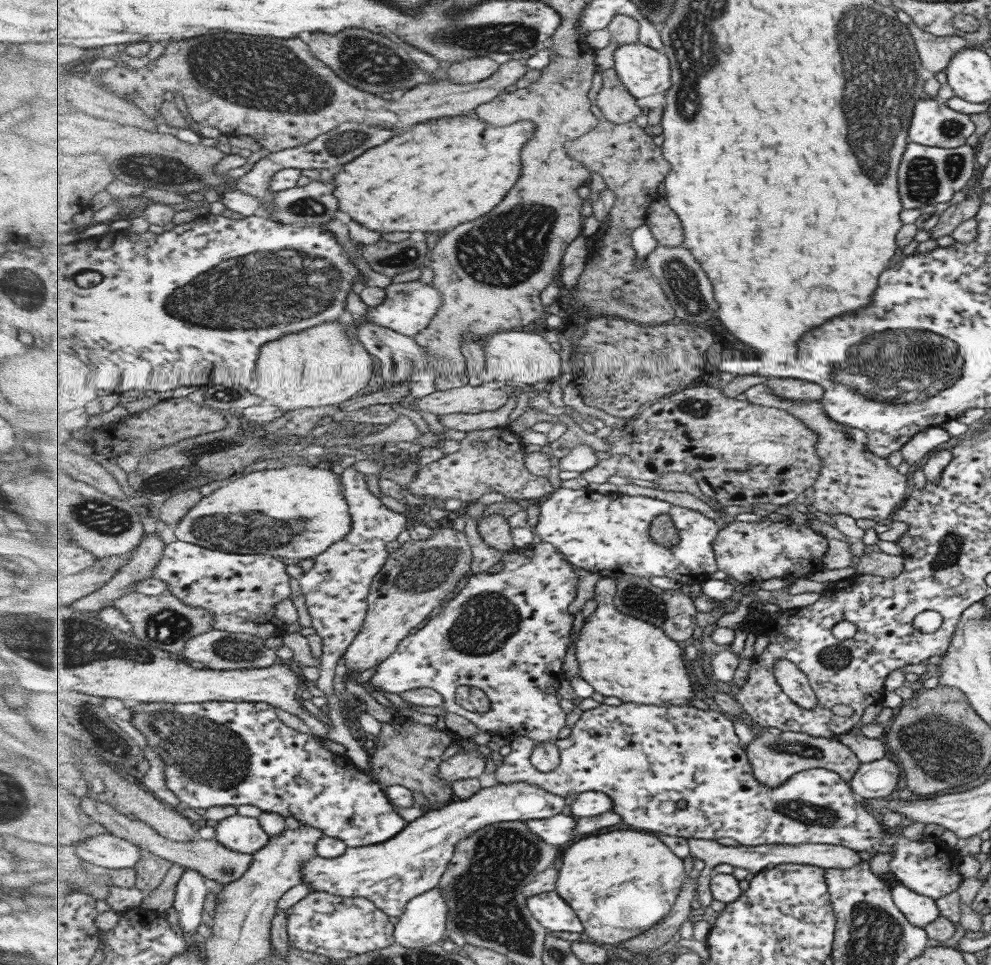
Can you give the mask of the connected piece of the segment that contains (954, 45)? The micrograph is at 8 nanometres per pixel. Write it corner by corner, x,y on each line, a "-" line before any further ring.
913,23
911,25
905,24
904,26
914,40
914,47
920,58
920,64
931,74
944,70
948,65
947,61
958,50
967,46
966,40
960,36
933,36
928,32
923,32

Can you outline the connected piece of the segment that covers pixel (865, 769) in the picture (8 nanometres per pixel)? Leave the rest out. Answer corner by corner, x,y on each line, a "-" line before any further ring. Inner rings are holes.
885,755
873,762
860,763
848,783
857,798
885,798
895,788
899,771
897,764

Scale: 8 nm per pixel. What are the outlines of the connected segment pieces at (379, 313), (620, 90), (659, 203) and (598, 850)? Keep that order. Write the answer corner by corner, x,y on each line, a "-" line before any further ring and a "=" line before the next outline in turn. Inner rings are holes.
419,279
409,282
391,283
387,285
387,298
376,307
370,307
366,316
367,322
373,326
389,328
407,337
417,337
421,331
431,325
443,306
442,292
433,284
423,284
=
615,67
605,70
601,75
603,85
595,101
599,115
617,125
634,121
642,113
638,98
623,84
=
665,196
651,203
646,216
646,226
658,245
683,246
685,229
679,215
669,206
=
623,827
623,830
615,830
615,832
607,832
607,834
601,834
601,836
591,836
591,838
581,840
579,844
573,844
569,850
565,850
565,854
563,854
563,868
560,868
560,870
561,876
559,876
559,884
557,885
559,888
555,891
560,895
563,894
562,897
574,908
582,923
586,926
585,934
594,943
611,946
624,944
627,940
631,940
631,938
635,938
635,936
647,932
652,926
659,924
672,912
674,904
677,902
678,896
688,880
688,877
685,877
685,860
683,858
673,854
673,850
667,844
663,844
657,836
651,836
651,833
645,831
635,832
635,829
628,827

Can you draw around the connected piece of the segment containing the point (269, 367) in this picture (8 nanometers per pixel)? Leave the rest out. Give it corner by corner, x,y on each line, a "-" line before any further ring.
341,320
319,324
303,332
285,334
279,340
267,342
262,348
259,358
259,366
255,372
257,382
279,382
279,400
277,408
283,412
289,412
300,408
319,408
321,406
337,405
353,400
363,388
367,388
373,380
375,362
373,356
366,350
358,338
351,338
347,327

